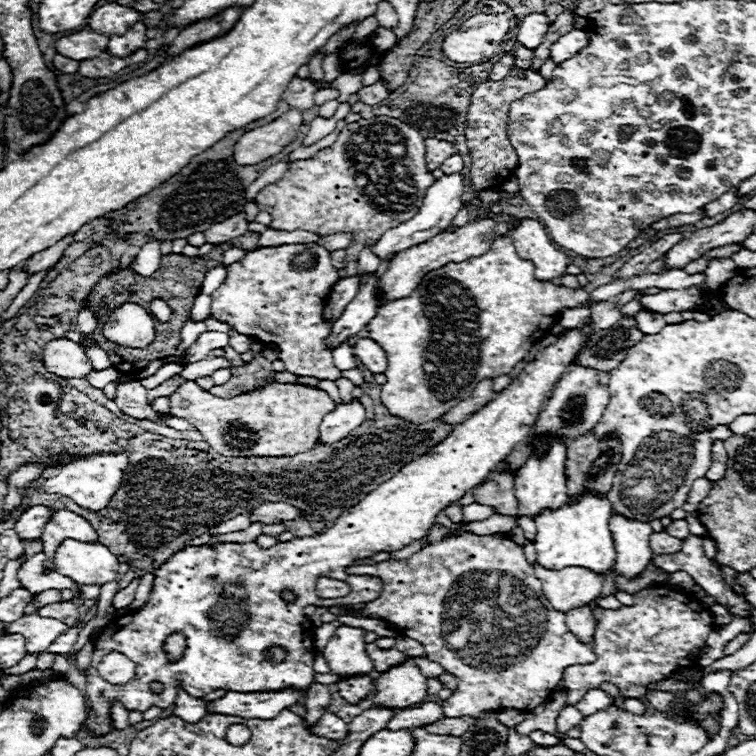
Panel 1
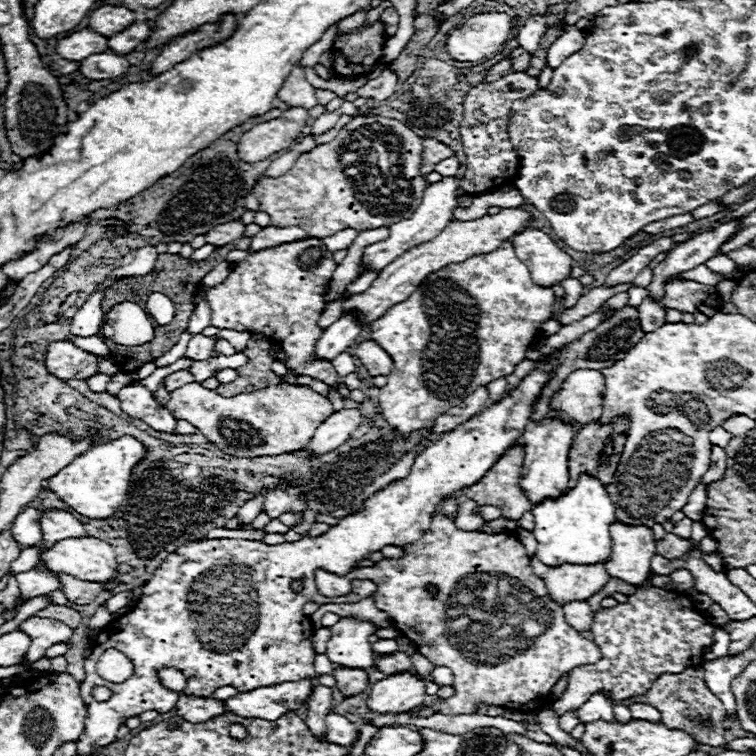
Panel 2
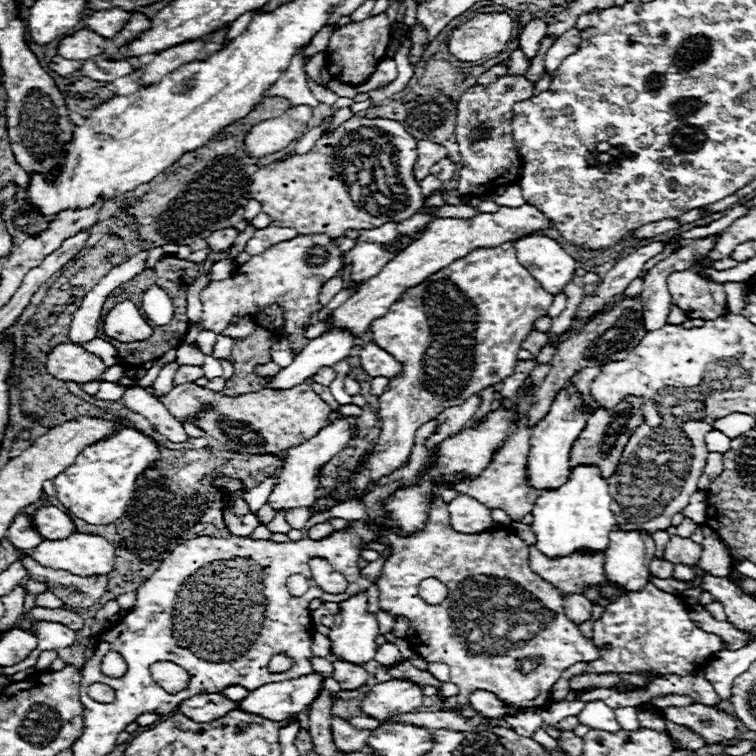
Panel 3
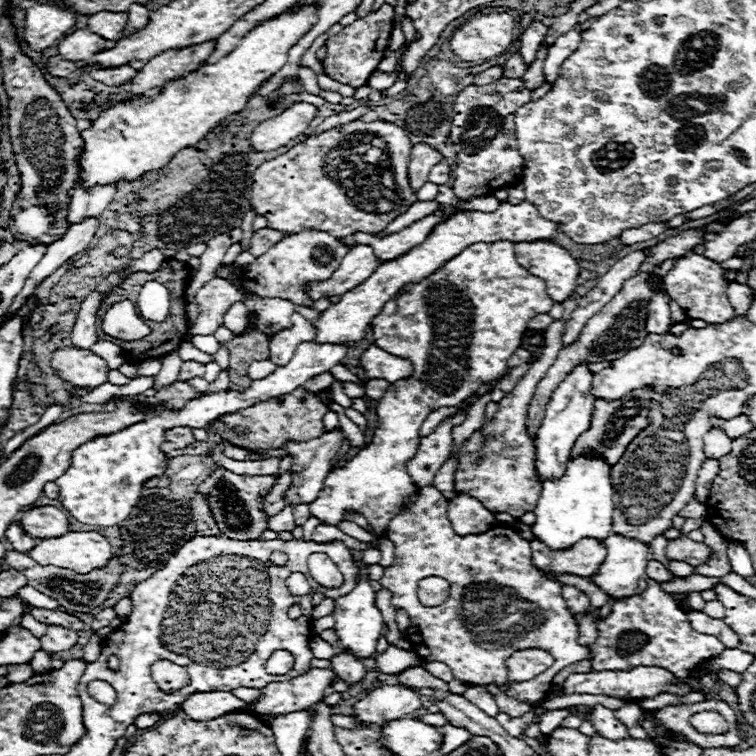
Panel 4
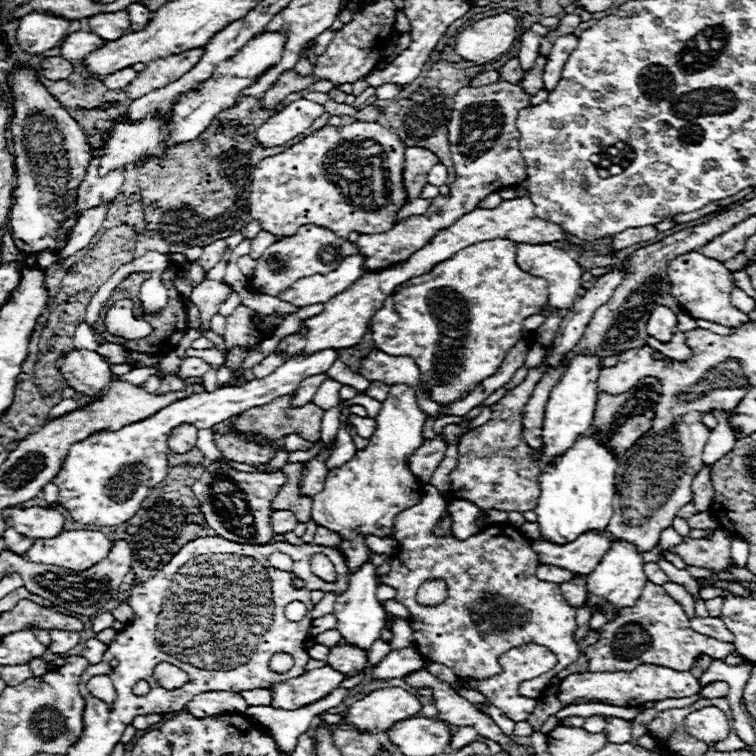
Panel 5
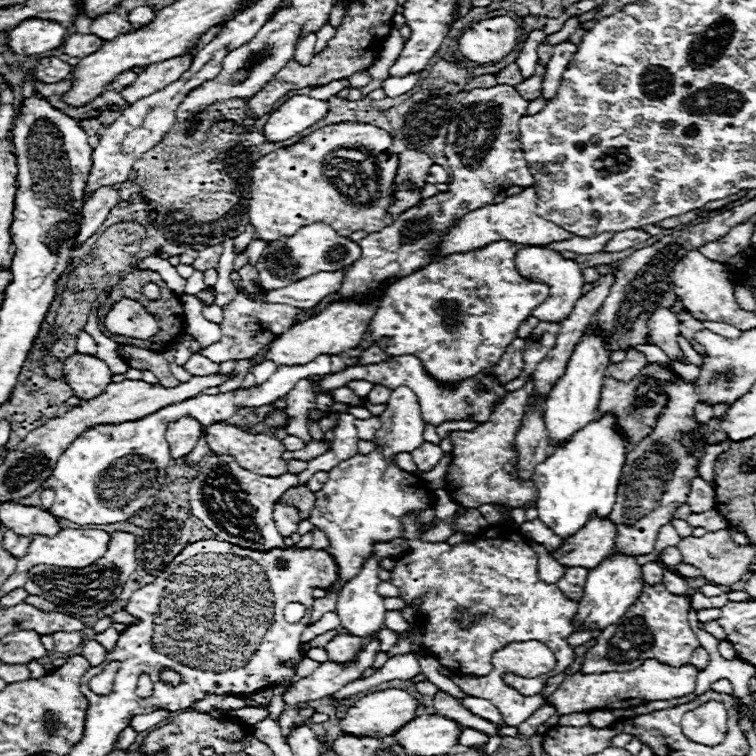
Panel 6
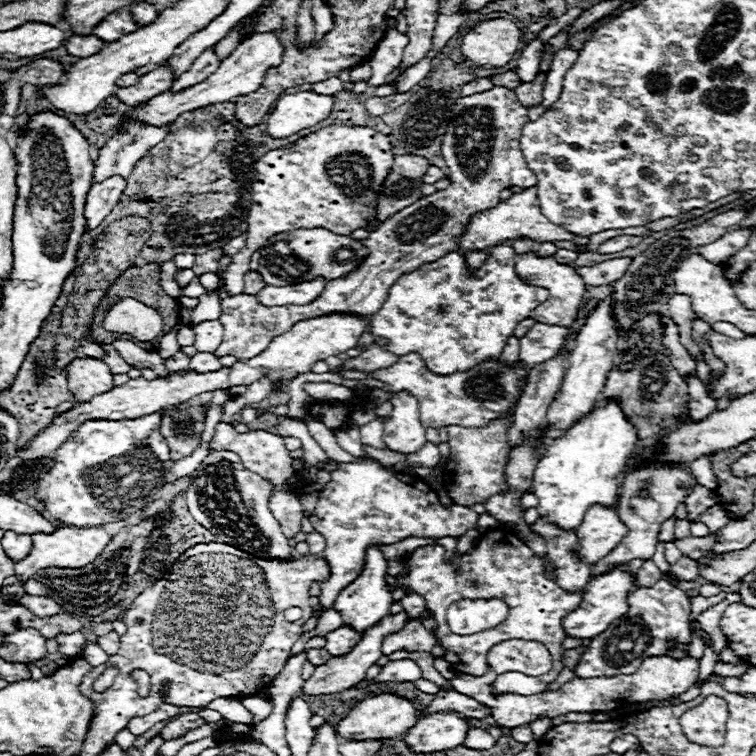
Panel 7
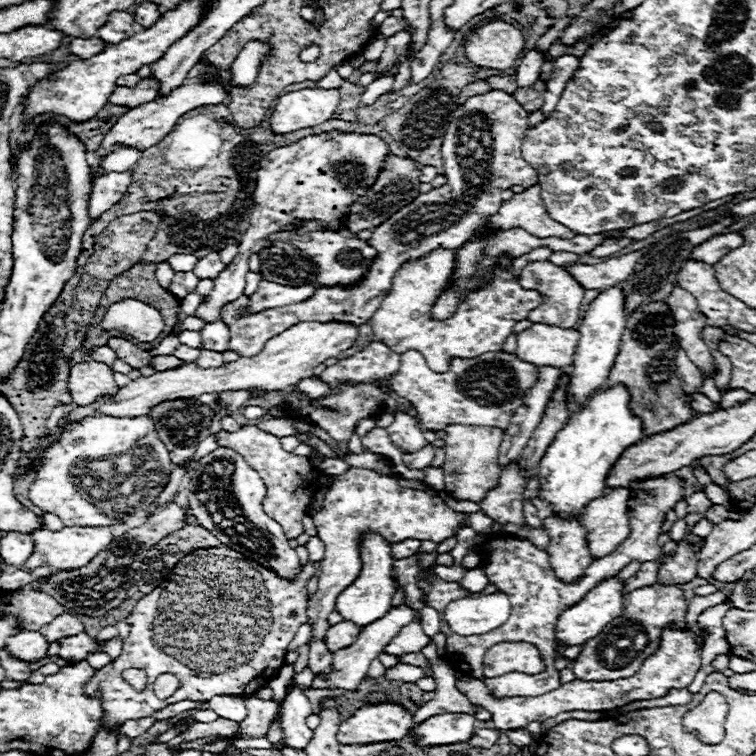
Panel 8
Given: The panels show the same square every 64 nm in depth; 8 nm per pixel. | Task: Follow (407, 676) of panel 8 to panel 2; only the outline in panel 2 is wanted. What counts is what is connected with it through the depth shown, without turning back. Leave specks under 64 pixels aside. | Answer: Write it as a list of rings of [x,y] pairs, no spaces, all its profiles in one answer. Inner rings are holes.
[[[378,640],[372,646],[374,646],[374,652],[376,654],[390,654],[390,652],[396,652],[398,650],[396,640]]]

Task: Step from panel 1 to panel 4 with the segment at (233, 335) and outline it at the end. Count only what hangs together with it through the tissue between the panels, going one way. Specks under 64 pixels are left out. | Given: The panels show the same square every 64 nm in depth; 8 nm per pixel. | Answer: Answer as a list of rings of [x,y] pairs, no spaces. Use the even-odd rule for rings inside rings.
[[[234,304],[224,316],[224,326],[236,336],[246,334],[254,328],[254,316],[252,316],[252,312],[246,310],[244,304]]]

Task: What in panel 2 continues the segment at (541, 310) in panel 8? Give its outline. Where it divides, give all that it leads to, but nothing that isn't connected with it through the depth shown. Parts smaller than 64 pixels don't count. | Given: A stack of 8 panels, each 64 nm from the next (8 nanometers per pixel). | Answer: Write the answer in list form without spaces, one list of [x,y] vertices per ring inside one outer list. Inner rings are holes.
[[[524,228],[510,238],[518,258],[530,266],[532,280],[540,286],[554,286],[570,276],[572,258],[556,246],[556,242],[538,228]]]

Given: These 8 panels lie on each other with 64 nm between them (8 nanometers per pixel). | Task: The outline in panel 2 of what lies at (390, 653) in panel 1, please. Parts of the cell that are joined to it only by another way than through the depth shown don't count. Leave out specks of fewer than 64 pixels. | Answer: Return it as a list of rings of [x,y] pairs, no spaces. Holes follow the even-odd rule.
[[[394,652],[394,654],[388,654],[388,656],[374,654],[374,666],[378,670],[382,670],[384,674],[394,674],[394,672],[404,672],[404,670],[414,672],[414,666],[412,666],[410,658],[402,652]]]

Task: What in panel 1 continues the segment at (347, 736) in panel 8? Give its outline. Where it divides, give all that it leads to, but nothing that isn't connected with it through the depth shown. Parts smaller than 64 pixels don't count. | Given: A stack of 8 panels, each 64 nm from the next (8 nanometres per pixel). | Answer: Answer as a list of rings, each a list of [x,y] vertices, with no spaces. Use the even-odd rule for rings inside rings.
[[[412,656],[406,662],[386,670],[374,680],[374,706],[408,708],[418,706],[428,696],[428,678],[416,666]]]

